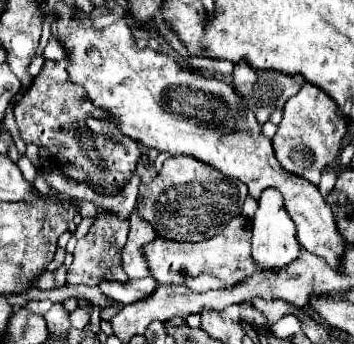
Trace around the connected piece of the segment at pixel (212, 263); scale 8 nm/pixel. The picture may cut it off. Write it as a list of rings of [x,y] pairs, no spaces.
[[[243,215],[233,217],[223,229],[223,233],[207,241],[179,243],[179,241],[167,241],[163,237],[157,237],[143,251],[149,261],[151,275],[159,283],[165,283],[165,285],[185,283],[195,293],[203,293],[209,289],[231,289],[237,283],[245,281],[247,277],[263,271],[259,269],[259,265],[255,265],[251,257],[251,221]]]

